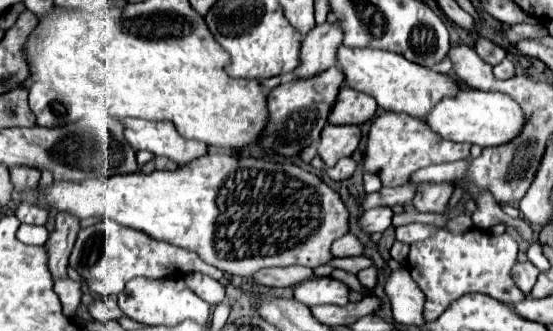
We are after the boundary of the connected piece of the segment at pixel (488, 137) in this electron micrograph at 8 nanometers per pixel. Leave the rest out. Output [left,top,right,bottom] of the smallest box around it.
[423,86,523,146]

